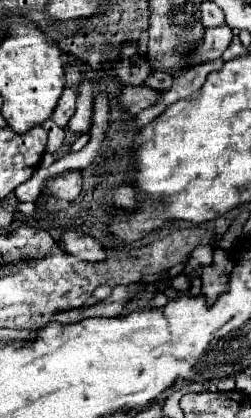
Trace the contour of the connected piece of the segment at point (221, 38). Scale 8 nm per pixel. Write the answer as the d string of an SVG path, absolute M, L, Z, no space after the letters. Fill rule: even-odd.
M219 25L219 27L211 27L205 29L205 37L203 37L203 45L197 47L197 53L193 53L193 63L207 63L213 61L217 57L223 55L223 51L227 49L227 45L231 43L231 29L227 25Z

